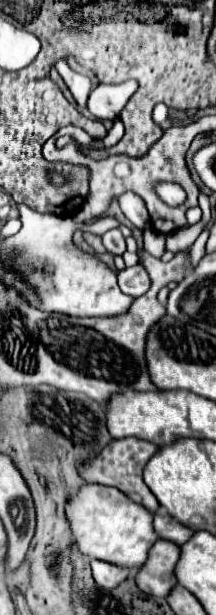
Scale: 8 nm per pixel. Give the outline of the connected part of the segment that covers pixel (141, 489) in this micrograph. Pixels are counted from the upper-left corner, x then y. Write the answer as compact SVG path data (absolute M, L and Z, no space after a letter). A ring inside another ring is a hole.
M120 438L120 440L112 440L110 446L104 446L102 452L98 454L98 458L80 460L76 464L76 468L78 468L78 474L84 482L114 486L120 492L124 492L130 500L134 500L136 504L144 506L150 512L156 512L160 504L158 504L156 496L150 492L150 488L144 484L142 470L148 464L148 460L154 456L154 452L158 452L158 450L160 450L160 446L154 446L152 442L140 440L140 438Z

